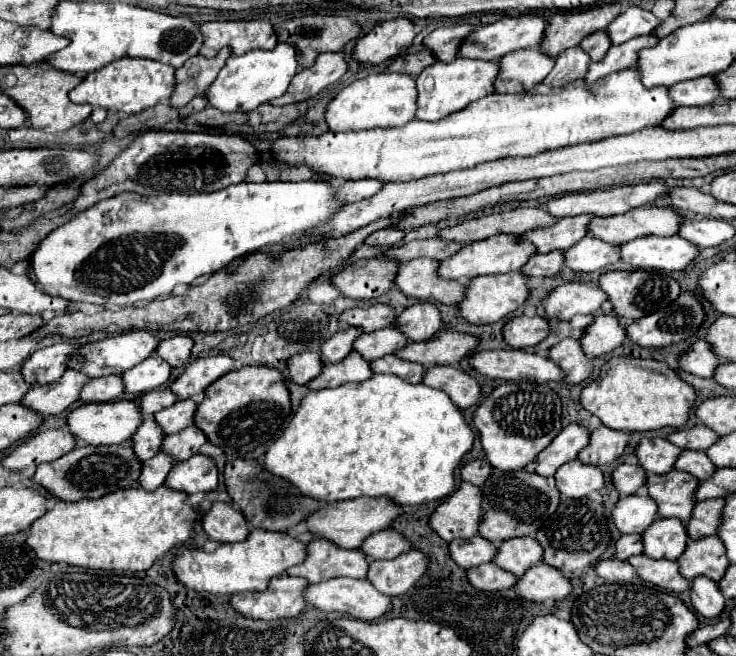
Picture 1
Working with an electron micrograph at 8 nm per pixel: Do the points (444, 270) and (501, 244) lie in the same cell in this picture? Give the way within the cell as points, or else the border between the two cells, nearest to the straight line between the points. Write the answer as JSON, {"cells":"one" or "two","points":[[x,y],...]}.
{"cells":"one","points":[[475,262]]}

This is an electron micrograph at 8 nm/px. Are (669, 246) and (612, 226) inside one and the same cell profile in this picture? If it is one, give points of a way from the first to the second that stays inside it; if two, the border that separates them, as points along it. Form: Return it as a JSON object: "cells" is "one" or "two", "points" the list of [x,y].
{"cells":"two","points":[[619,246],[622,245],[622,243],[627,243],[632,239],[637,239],[638,237],[643,237],[646,235],[672,236],[676,234]]}

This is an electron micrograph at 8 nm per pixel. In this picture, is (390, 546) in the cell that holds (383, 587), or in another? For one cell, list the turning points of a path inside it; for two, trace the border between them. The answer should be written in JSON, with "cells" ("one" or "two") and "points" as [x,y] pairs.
{"cells":"two","points":[[369,560],[394,559],[394,557],[401,555],[403,552],[409,551],[411,548]]}

